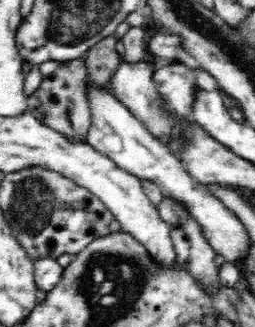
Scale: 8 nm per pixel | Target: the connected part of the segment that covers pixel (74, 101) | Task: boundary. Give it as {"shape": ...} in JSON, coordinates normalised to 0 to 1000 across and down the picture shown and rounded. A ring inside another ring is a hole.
{"shape":[[[329,174],[235,193],[200,229],[169,235],[157,266],[110,294],[106,339],[173,379],[188,379],[188,388],[216,391],[263,428],[290,437],[337,434],[357,379],[353,324],[333,269],[341,229]]]}

